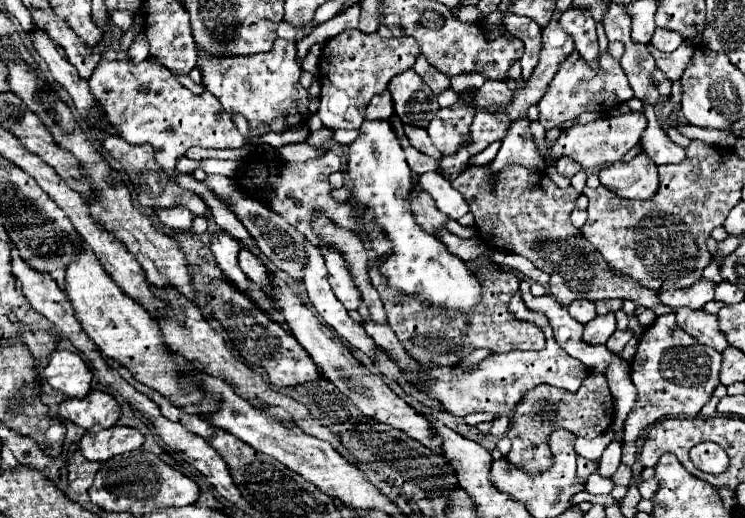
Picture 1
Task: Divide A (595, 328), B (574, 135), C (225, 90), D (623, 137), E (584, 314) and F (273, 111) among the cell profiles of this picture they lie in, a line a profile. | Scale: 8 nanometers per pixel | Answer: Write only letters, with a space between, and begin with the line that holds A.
A
B D
C F
E

